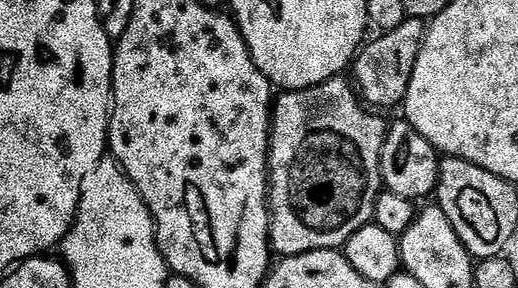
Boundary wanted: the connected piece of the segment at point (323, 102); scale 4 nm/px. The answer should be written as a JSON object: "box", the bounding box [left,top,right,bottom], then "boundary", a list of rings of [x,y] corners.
{"box":[267,76,389,257],"boundary":[[[334,76],[316,88],[280,91],[271,110],[271,140],[267,143],[271,250],[276,257],[300,256],[318,248],[342,249],[357,230],[372,223],[375,203],[383,188],[379,173],[381,146],[389,127],[378,111],[365,106],[354,83]]]}

